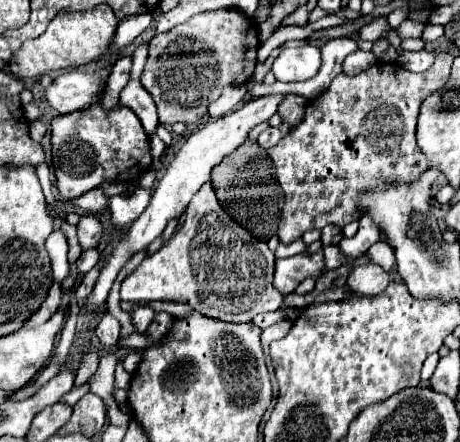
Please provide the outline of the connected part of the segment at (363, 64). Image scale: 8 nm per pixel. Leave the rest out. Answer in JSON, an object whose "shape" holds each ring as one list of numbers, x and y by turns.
{"shape":[[358,49,358,51,354,51,354,53,350,53,346,57,346,61,344,61,344,73,346,75,358,75,358,73,370,69,374,63,376,63,376,57,372,55,372,51]]}

